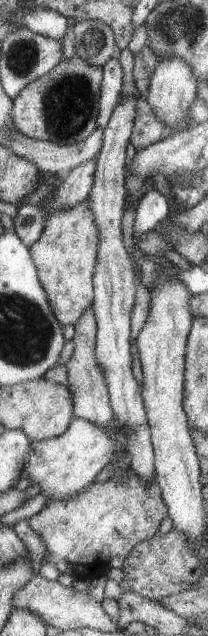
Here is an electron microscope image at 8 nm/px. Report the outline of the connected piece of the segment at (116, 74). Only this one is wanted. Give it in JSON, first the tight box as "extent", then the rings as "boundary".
{"extent":[99,54,123,128],"boundary":[[[115,54],[103,66],[102,94],[100,95],[99,125],[105,128],[114,107],[121,95],[123,85],[123,68],[118,54]]]}

